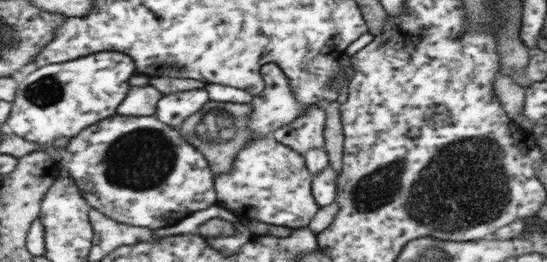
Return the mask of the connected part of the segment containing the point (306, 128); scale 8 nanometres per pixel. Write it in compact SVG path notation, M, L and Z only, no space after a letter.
M324 103L314 105L311 110L301 113L295 121L276 129L271 135L293 151L304 154L311 149L324 149L325 136L323 131L327 121Z

